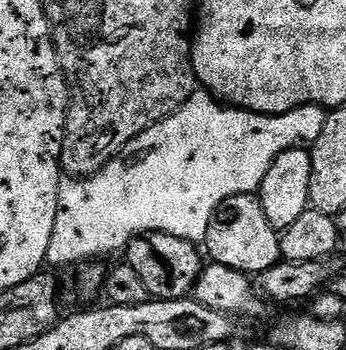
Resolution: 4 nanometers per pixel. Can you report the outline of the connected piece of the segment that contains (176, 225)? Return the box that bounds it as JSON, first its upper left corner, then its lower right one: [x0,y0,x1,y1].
[47,89,329,267]

